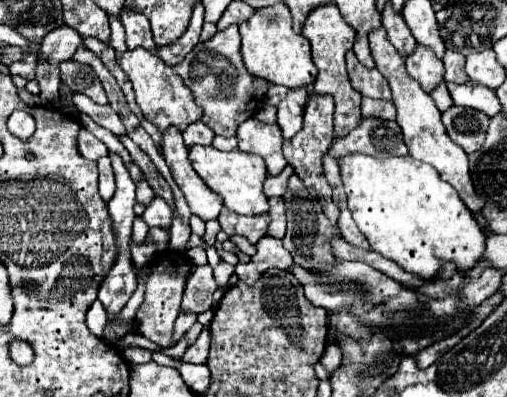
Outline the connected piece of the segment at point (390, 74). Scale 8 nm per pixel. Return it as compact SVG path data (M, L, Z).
M383 26L369 36L369 44L371 44L371 54L375 58L377 70L387 78L387 82L391 86L393 104L397 108L397 124L403 130L403 138L405 138L405 144L409 148L409 154L415 160L419 160L419 162L431 164L439 172L439 176L445 182L449 182L459 192L459 196L467 204L467 208L473 214L479 214L485 208L485 202L479 200L479 196L477 196L477 192L473 188L467 154L463 152L461 146L457 146L455 142L451 142L451 138L445 132L445 126L441 122L441 112L437 110L433 98L429 94L423 94L421 86L417 86L417 80L409 78L409 74L405 70L405 62L397 54L397 50L393 50L393 44L385 38L385 28Z

